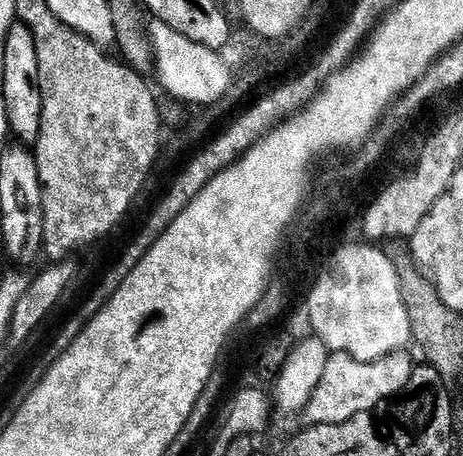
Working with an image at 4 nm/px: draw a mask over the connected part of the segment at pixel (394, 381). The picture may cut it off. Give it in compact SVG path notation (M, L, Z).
M331 353L324 376L320 376L320 384L316 384L304 409L305 421L309 425L340 424L352 420L357 414L374 412L381 402L389 403L406 389L416 369L416 362L406 354L386 354L375 362L364 361L361 357Z

